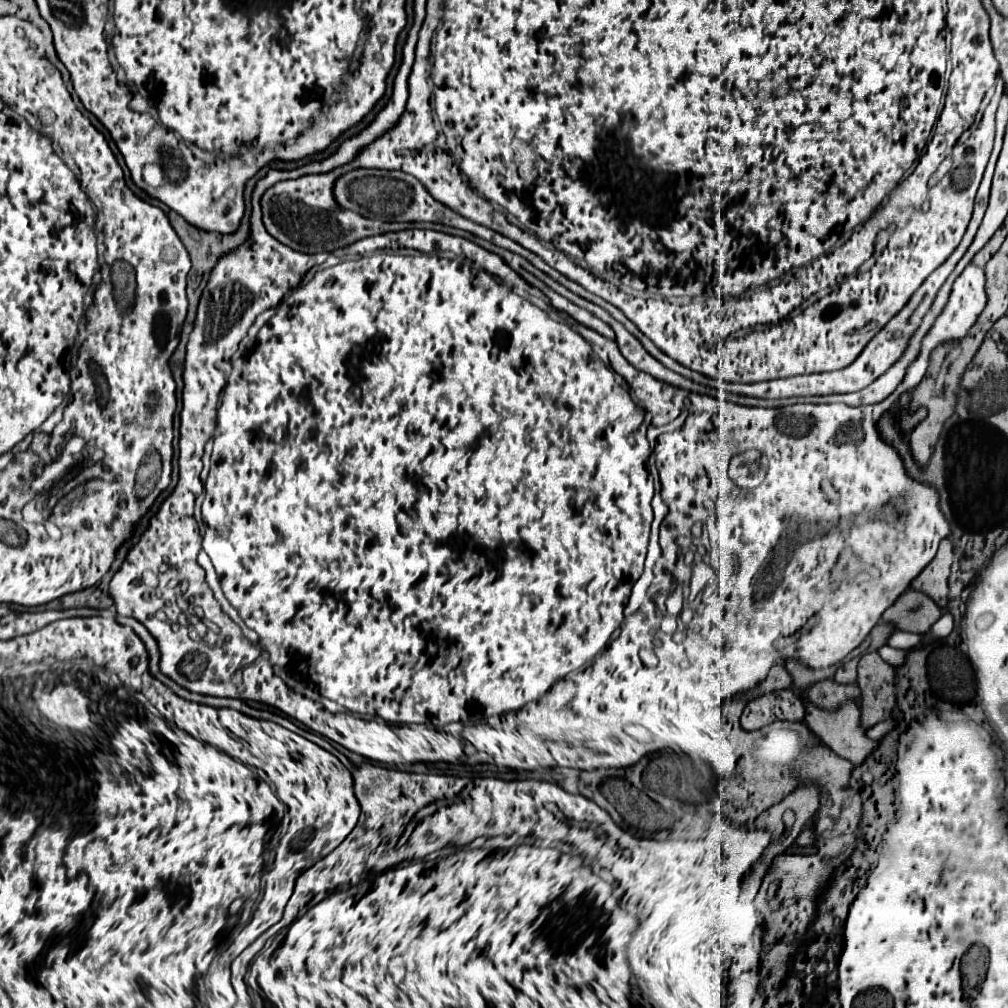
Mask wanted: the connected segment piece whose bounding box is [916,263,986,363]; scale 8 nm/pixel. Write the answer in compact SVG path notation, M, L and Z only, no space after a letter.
M968 265L962 275L954 281L954 287L952 287L952 295L944 307L944 311L940 313L940 317L936 319L934 327L928 331L928 335L924 337L924 343L922 343L922 351L916 359L916 363L926 363L926 359L930 359L932 351L942 345L942 343L950 343L950 341L962 341L966 337L966 333L970 331L970 327L976 323L978 315L984 311L986 307L986 275L984 275L984 269L976 267L976 265Z

